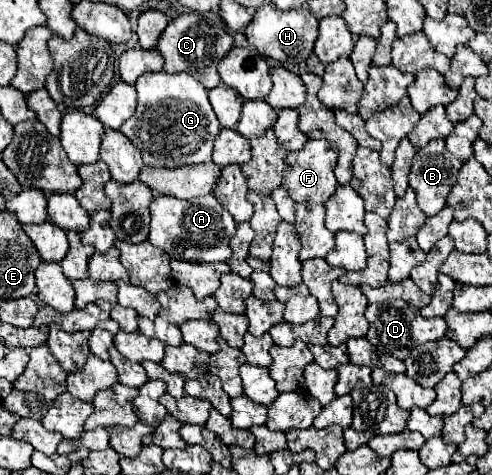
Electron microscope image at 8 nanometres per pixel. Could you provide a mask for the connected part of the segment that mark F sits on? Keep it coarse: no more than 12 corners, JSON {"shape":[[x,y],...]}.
{"shape":[[309,140],[285,158],[283,188],[297,202],[325,204],[337,150]]}

